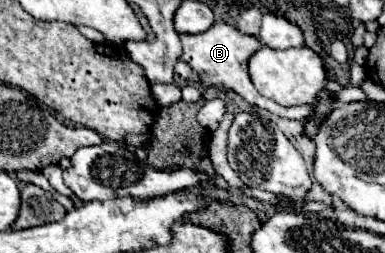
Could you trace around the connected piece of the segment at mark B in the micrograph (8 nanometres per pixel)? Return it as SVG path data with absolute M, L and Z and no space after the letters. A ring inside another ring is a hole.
M215 22L207 32L201 32L201 34L181 34L181 42L183 42L183 60L201 76L201 84L203 86L209 86L209 84L223 84L225 88L237 92L241 98L245 98L251 106L259 106L263 110L269 110L281 118L293 118L293 120L307 120L309 116L313 116L313 106L307 104L307 106L291 106L291 108L285 108L285 106L279 106L267 98L263 98L251 78L249 78L249 72L247 72L247 62L249 58L263 46L259 42L259 38L255 36L249 36L249 34L241 34L235 26L231 24L225 24L225 22Z

